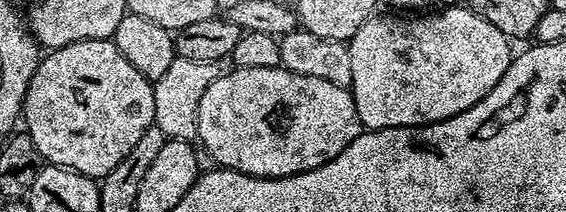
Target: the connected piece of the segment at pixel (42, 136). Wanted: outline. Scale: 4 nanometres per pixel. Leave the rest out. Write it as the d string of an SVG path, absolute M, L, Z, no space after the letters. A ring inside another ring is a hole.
M114 40L74 41L60 49L50 50L40 60L37 71L29 83L29 91L25 95L21 117L25 122L25 132L33 139L33 143L37 143L37 151L46 164L60 165L66 169L77 171L86 177L102 179L109 175L109 171L113 171L113 167L117 167L117 163L121 163L121 159L125 159L125 155L129 155L129 151L133 151L133 146L137 144L137 139L141 139L141 135L145 135L148 127L155 123L155 116L153 115L153 85L145 75L141 75L141 71L137 71L137 67L133 67L133 63L129 63L129 59L125 59L125 55L121 55L121 51L115 45Z

